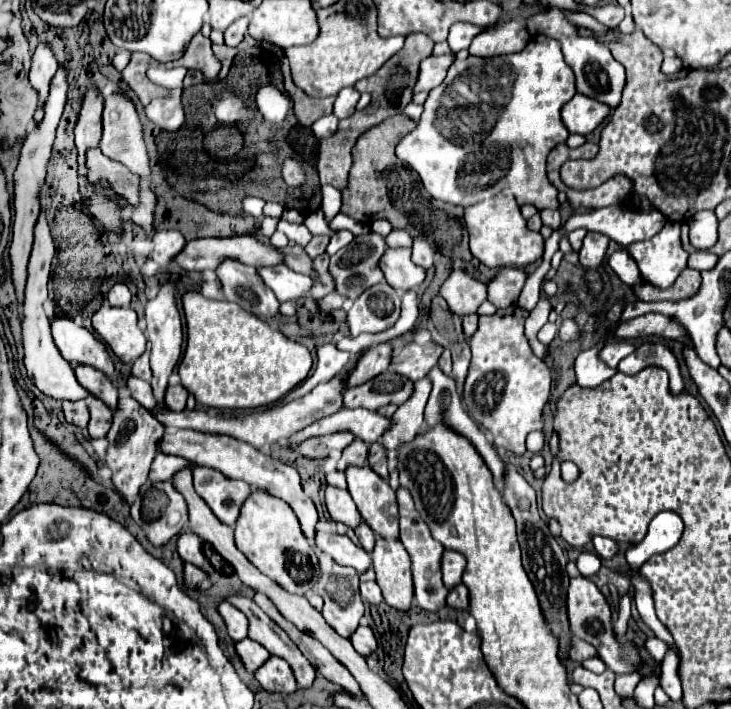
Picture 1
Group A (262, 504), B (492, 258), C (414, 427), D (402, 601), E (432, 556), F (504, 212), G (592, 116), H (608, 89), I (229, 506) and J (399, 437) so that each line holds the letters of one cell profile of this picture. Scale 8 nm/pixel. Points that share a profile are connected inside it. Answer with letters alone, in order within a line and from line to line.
A
B F
C J
D
E
G
H
I

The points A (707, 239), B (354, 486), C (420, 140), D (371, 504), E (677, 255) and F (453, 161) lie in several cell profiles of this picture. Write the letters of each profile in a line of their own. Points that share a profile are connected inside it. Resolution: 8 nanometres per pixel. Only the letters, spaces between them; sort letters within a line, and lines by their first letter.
A
B D
C F
E

